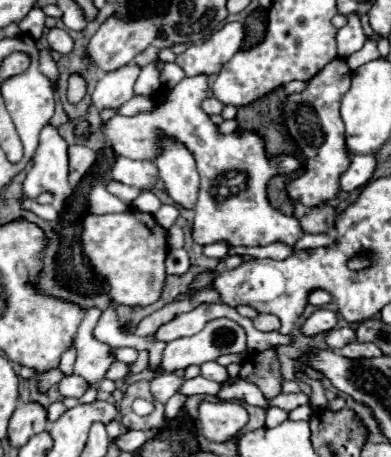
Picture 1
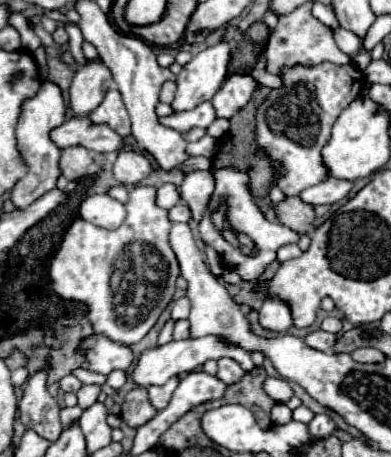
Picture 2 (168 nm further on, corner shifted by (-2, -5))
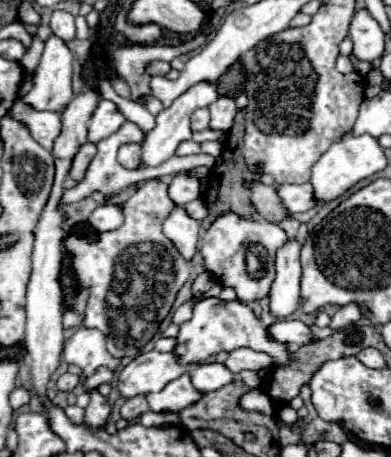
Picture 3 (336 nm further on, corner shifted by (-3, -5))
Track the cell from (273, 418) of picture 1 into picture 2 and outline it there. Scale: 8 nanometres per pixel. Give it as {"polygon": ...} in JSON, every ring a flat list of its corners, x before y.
{"polygon":[[276,403,274,409,272,409,272,423,274,425,284,425,288,421,292,421,292,411,284,403]]}

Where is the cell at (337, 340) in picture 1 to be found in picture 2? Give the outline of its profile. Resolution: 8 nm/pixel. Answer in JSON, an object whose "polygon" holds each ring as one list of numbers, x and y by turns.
{"polygon":[[316,331,316,333,310,333,304,341,306,341,306,345,310,345,318,351,332,351,334,345,338,343,338,335,326,333,326,331]]}

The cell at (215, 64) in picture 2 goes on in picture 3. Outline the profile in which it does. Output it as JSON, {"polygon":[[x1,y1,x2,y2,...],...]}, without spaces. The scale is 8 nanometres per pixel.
{"polygon":[[199,83,195,87,191,87,187,93,183,93,179,99,173,101,171,107,163,109,159,115,155,115,155,127,147,133,145,141,143,141,143,153,141,153,141,163,139,167,145,169,145,167,157,167,161,163,165,163,167,159,171,159,177,151,177,147,191,139,191,127,189,127,189,119,191,119,191,113,197,109,197,107,207,107,211,105,213,101,217,101,217,91,215,91,215,85,209,85,209,83]]}

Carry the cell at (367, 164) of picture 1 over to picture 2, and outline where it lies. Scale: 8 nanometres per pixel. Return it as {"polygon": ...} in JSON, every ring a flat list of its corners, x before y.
{"polygon":[[330,177,310,189,304,189,300,193,300,199,314,207,316,205,332,205,332,203,342,201,350,193,352,185,354,185,354,181,338,181,336,177]]}

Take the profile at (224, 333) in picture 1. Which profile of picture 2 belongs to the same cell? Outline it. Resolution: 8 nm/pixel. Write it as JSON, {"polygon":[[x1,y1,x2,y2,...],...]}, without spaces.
{"polygon":[[198,337,198,339,184,339,184,341,170,341,166,345,160,345,156,349,148,349,142,353,138,367,134,369,132,377,138,385,142,387,150,387,150,385,164,385,168,379,172,377,180,377,186,373,196,371,200,365,204,365,208,359,222,359,222,357,230,357,234,361,238,361,238,365,242,365,244,371,252,371,254,363,250,359,250,355,244,349,238,349,238,345,222,345,222,341,218,341,218,337]]}

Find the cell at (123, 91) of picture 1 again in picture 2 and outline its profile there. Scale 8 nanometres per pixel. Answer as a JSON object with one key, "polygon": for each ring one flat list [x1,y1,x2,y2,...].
{"polygon":[[110,89,106,93,104,101,94,109,94,113,90,113,90,121,106,123,122,137,130,135,130,117,126,113,126,107,122,103,122,95,118,93,118,89]]}

